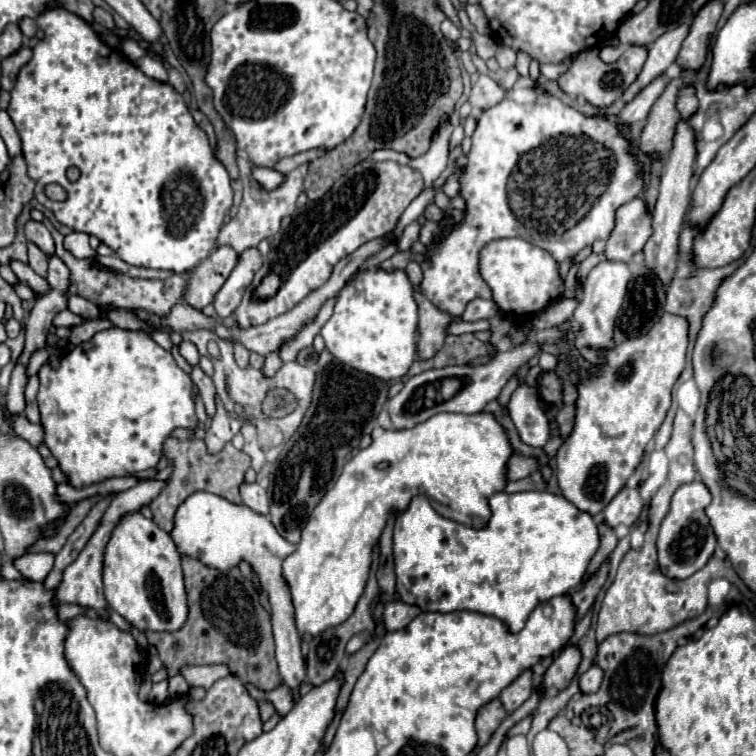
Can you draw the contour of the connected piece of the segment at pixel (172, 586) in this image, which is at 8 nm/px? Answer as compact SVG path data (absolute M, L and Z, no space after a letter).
M142 513L126 515L112 533L104 555L104 597L108 601L108 607L120 613L138 631L178 631L188 619L180 553L176 551L172 537L156 527L156 523L152 519L146 519Z

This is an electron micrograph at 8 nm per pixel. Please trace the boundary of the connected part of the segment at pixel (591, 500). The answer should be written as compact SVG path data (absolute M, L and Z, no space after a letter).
M664 313L656 327L642 335L640 339L628 339L618 347L600 349L604 363L598 365L600 373L586 373L576 363L572 355L560 355L570 361L572 371L582 379L578 383L578 399L574 403L574 429L558 449L556 465L558 465L558 485L562 495L574 503L580 511L588 511L590 515L598 515L612 497L626 485L628 477L644 457L644 449L648 447L650 439L662 425L666 411L670 407L670 391L680 377L684 363L686 363L686 349L688 349L688 321L682 315Z

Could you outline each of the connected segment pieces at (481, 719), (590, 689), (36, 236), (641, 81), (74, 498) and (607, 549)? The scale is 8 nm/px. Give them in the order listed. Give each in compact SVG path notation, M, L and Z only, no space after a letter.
M496 697L492 701L488 701L484 707L480 707L478 715L476 715L476 731L478 731L478 747L488 743L488 739L492 737L492 733L498 729L498 725L502 723L502 719L506 717L506 709L502 705L502 701Z
M592 665L584 675L580 675L580 689L582 693L596 693L598 687L602 685L604 671L600 671L598 665Z
M30 219L30 221L24 225L24 233L26 233L28 241L36 243L44 253L54 253L54 241L52 241L52 237L50 237L50 231L48 231L42 223Z
M682 23L680 27L672 29L672 31L666 31L664 35L660 35L652 45L650 45L650 51L648 51L648 59L644 63L644 69L640 71L640 75L636 77L636 81L624 91L622 95L622 103L630 103L652 79L656 79L658 75L662 75L676 59L678 51L680 51L680 45L682 41L686 39L690 31L690 23Z
M56 483L56 497L68 505L68 509L72 509L78 501L84 499L84 489L74 489L66 483Z
M598 523L598 529L600 529L600 547L598 547L596 555L592 557L592 561L588 565L588 575L592 575L600 567L600 563L614 551L614 547L618 543L618 537L616 537L612 527L608 527L604 523Z

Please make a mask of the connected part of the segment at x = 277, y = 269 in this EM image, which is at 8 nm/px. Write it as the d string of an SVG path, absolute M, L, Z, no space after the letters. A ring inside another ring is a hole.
M372 159L360 161L342 175L322 199L310 201L306 207L282 219L282 227L270 241L270 253L264 257L262 269L254 275L252 285L246 289L242 303L234 311L236 325L240 329L248 329L290 311L296 303L300 303L300 299L304 299L304 295L328 281L332 267L342 257L356 251L368 239L392 231L408 203L422 189L422 175L408 165L398 165L394 161L376 163ZM270 273L282 279L278 293L270 299L252 299L260 281Z

